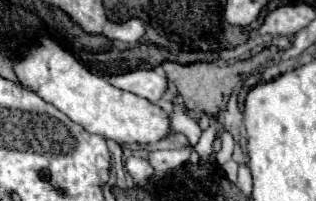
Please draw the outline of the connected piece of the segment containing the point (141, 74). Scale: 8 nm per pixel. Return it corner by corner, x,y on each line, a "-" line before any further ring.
133,70
121,76
111,76
109,82
121,90
133,92
151,102
161,100
169,92
167,78
163,74
157,74
155,70

